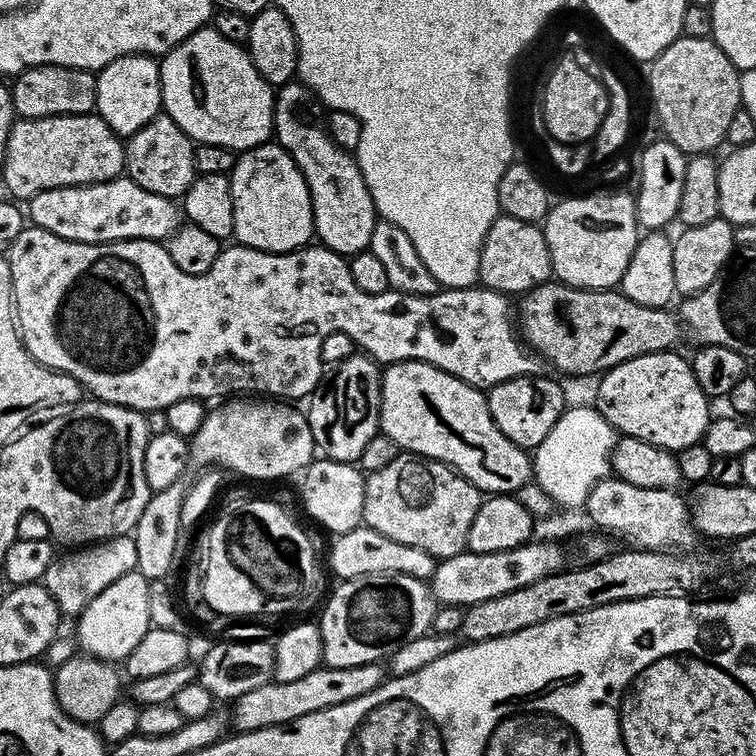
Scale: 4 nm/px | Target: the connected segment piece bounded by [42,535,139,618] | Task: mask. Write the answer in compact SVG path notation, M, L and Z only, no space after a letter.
M131 535L115 536L113 540L101 540L99 544L89 544L77 547L75 550L68 550L65 554L57 555L52 565L46 570L42 581L49 594L56 600L61 613L65 617L79 617L91 600L110 582L122 578L122 574L133 571L137 567L138 550L136 541Z

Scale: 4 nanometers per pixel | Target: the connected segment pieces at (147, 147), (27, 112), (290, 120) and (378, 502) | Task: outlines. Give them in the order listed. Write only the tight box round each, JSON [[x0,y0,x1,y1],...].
[[124,114,196,198],[11,64,97,120],[274,82,378,258],[363,454,481,561]]

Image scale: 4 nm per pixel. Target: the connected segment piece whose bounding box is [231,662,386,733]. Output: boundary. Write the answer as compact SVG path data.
M380 662L337 668L321 666L310 670L310 674L305 674L295 682L278 682L273 678L267 684L242 694L231 705L232 724L236 727L233 729L241 733L257 732L263 728L282 728L293 724L298 718L306 718L306 714L314 714L330 706L342 706L342 702L354 702L354 698L362 698L362 694L370 694L380 687L385 679L386 668Z

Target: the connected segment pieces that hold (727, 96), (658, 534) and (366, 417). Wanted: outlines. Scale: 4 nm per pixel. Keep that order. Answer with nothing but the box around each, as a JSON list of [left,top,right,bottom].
[[649,35,741,156],[583,478,698,552],[307,358,382,464]]

